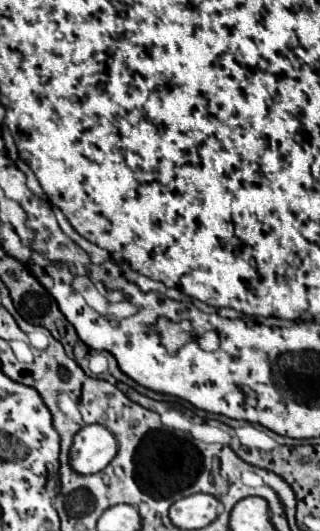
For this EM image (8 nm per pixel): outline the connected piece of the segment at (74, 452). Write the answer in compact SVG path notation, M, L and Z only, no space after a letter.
M83 426L73 440L69 450L69 466L77 474L97 474L101 472L117 454L117 440L113 434L99 426Z

